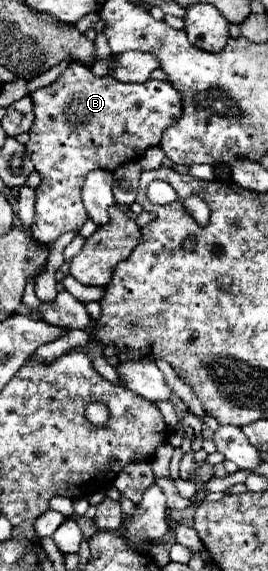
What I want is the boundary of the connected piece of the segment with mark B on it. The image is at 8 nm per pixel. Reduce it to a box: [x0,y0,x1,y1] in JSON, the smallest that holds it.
[25,63,183,243]

